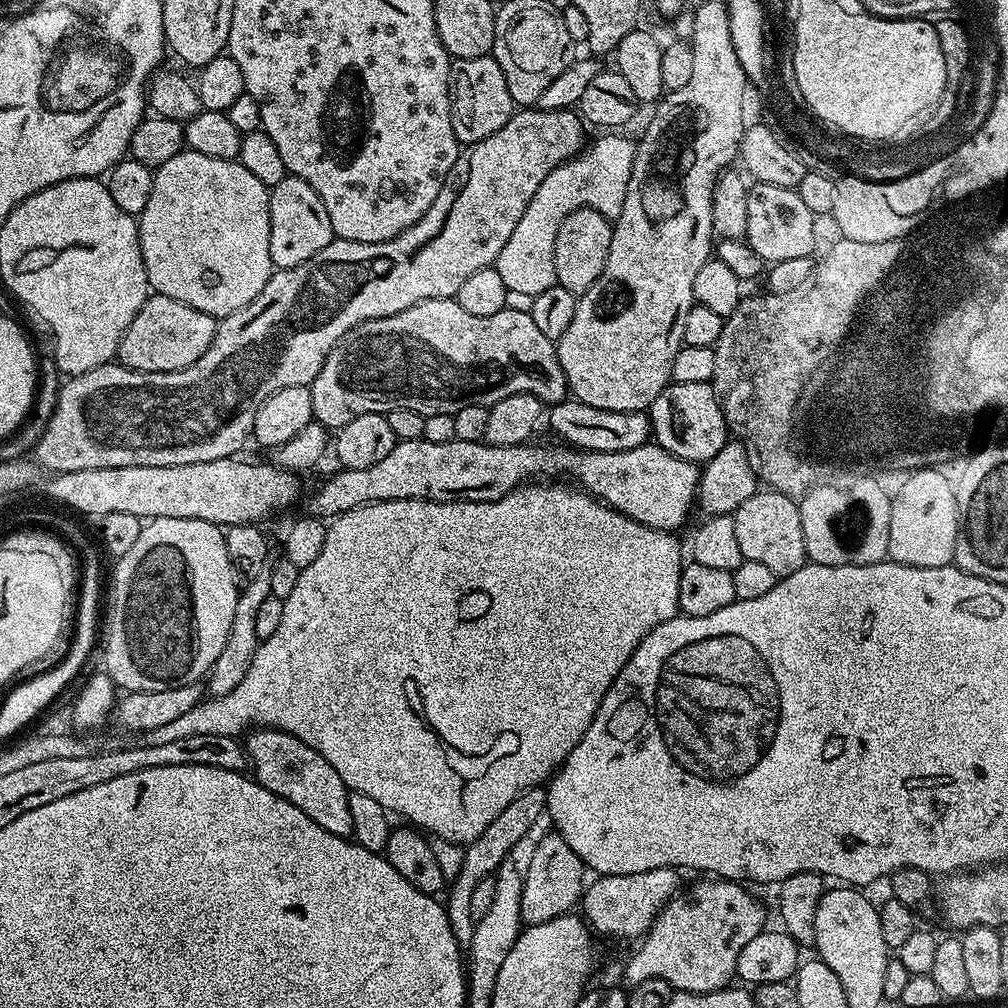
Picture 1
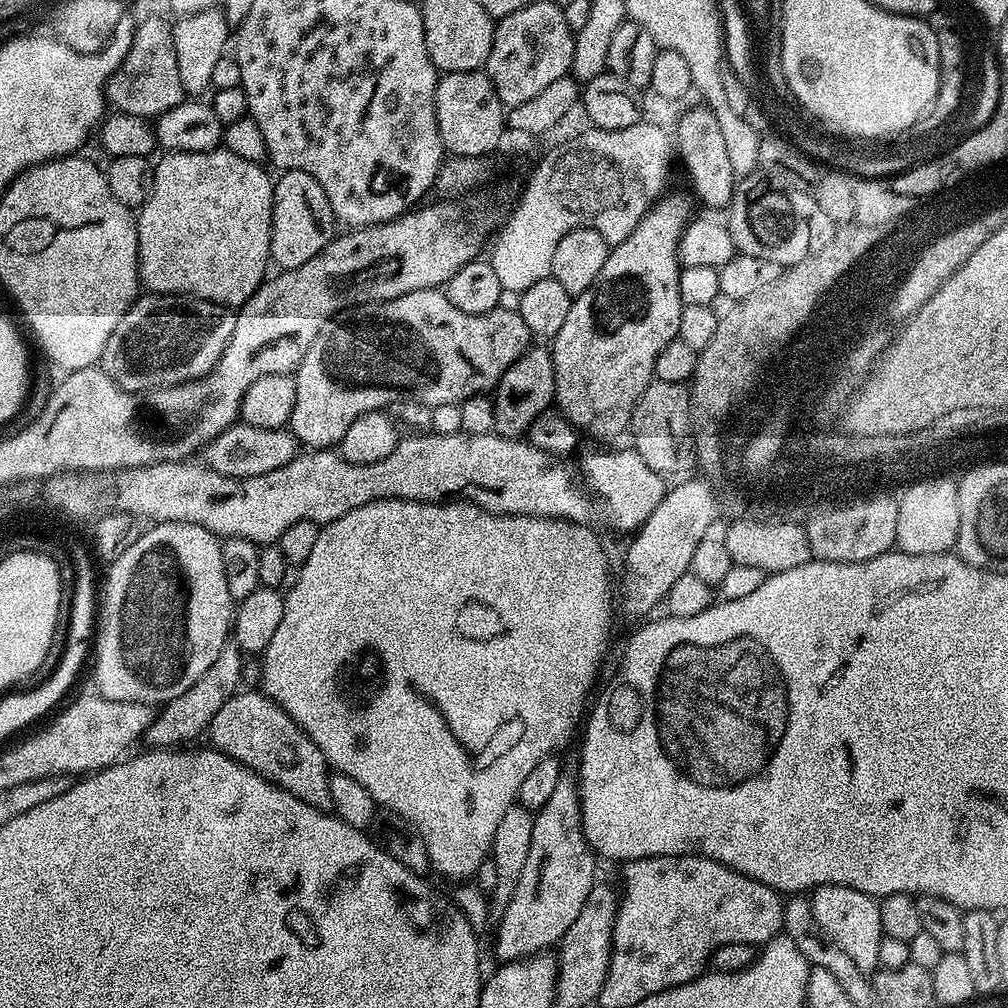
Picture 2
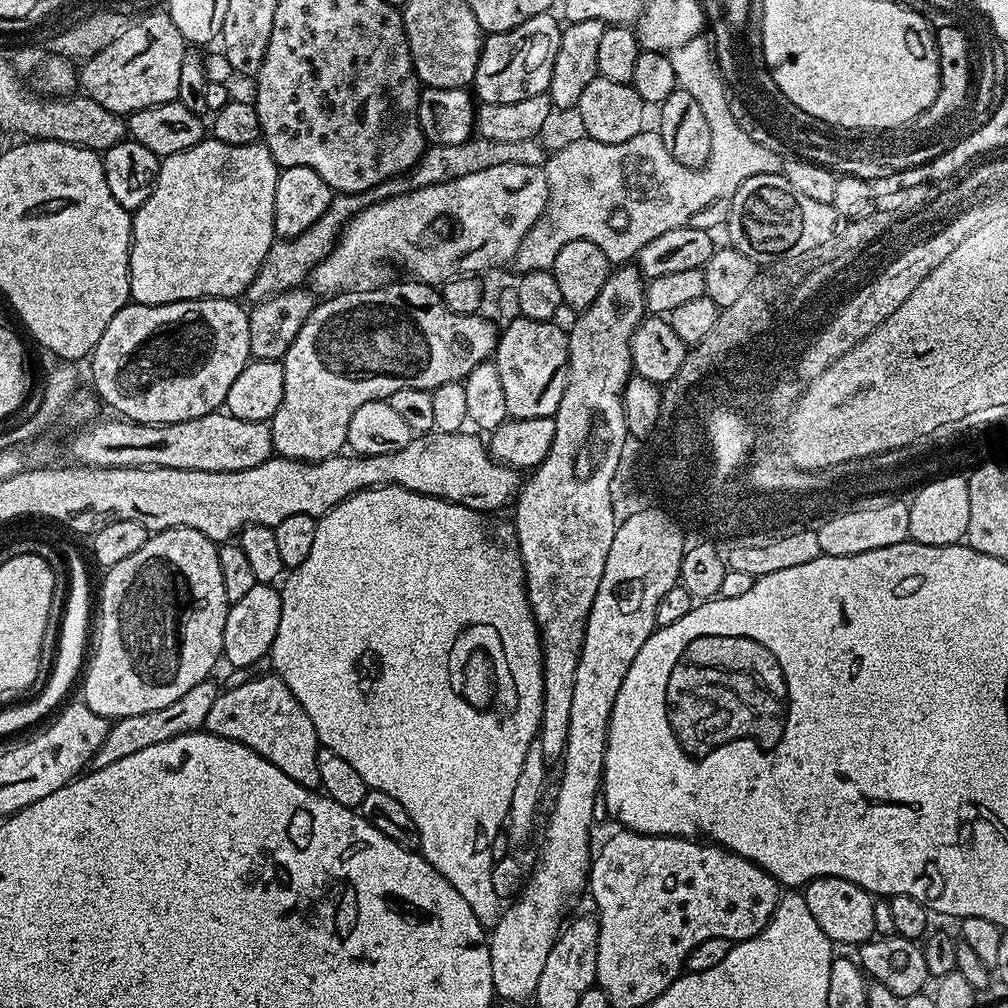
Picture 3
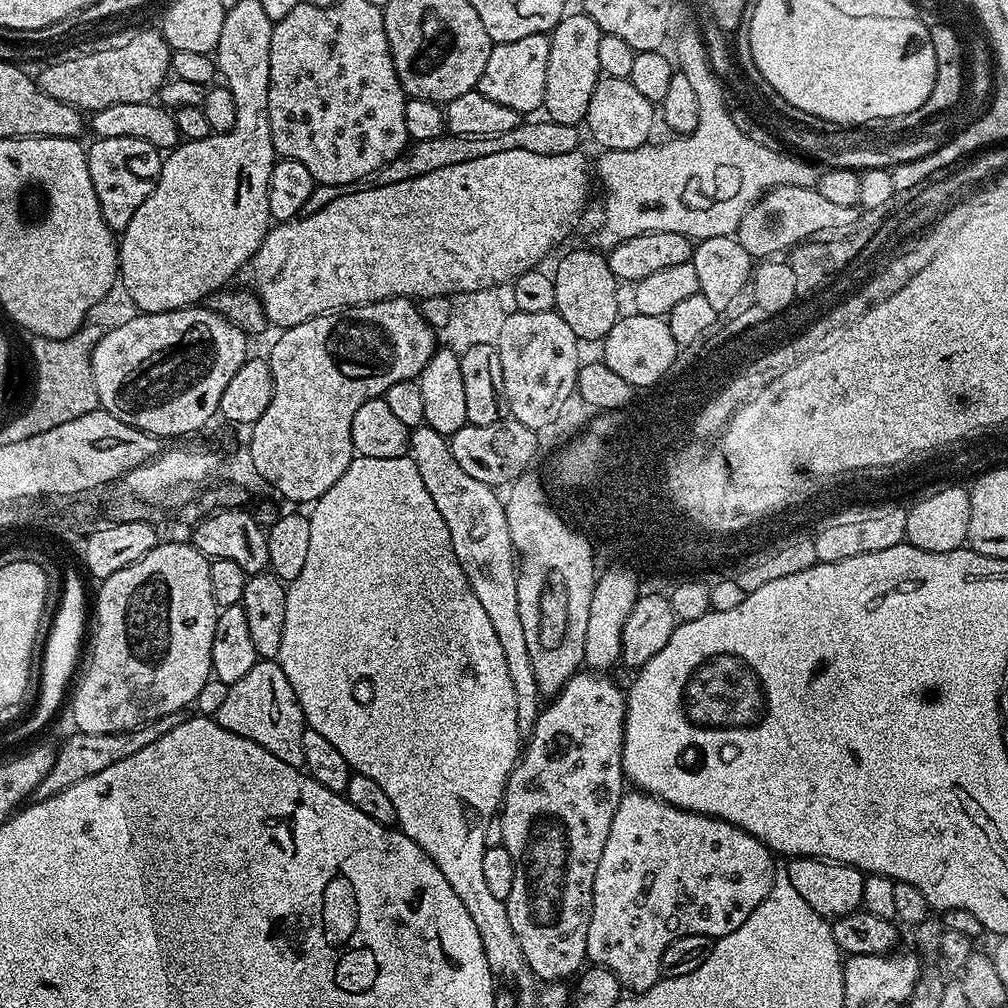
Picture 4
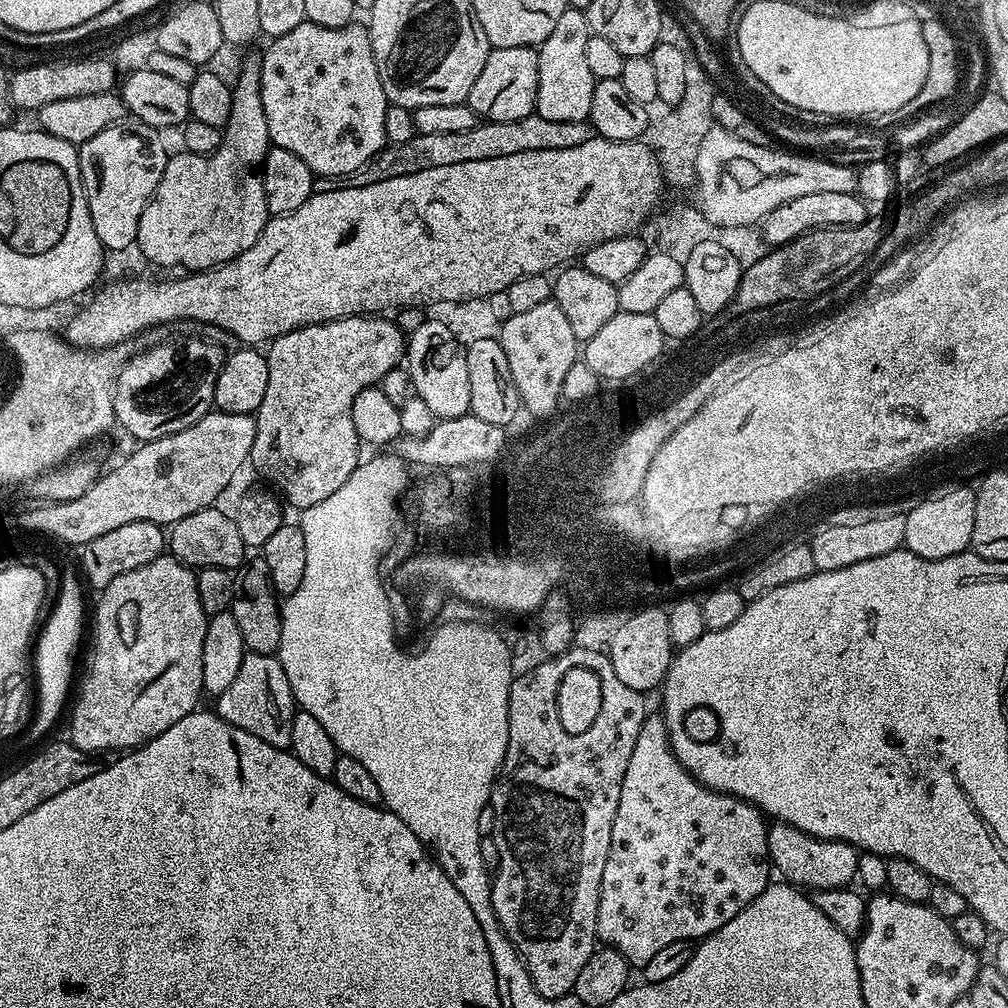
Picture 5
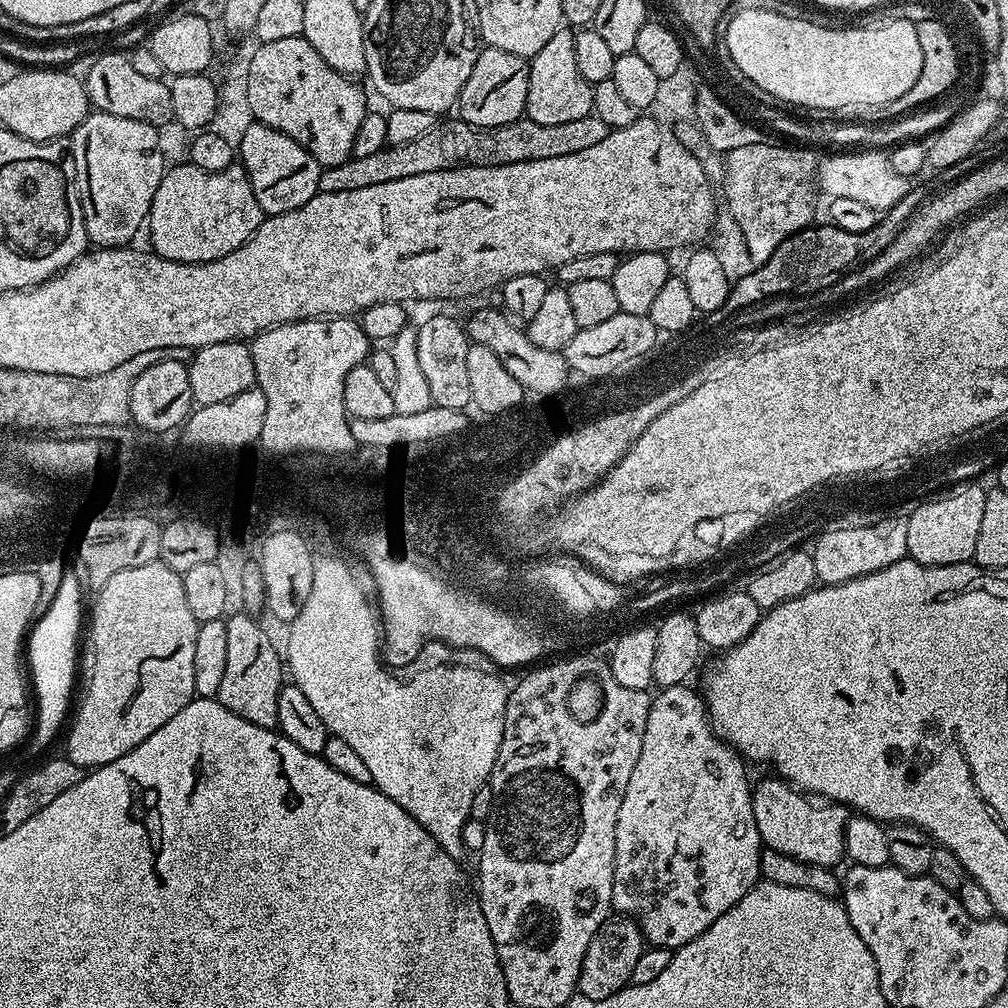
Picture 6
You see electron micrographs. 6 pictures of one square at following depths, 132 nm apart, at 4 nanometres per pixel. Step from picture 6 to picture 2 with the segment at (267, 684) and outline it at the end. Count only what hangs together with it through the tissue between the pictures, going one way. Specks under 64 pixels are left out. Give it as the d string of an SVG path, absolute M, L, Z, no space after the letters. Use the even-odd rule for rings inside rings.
M241 690L214 714L206 733L211 747L216 751L234 758L242 766L257 772L274 786L294 794L294 798L302 798L310 806L323 812L329 811L332 806L330 798L330 765L328 760L314 746L314 742L278 706L265 696L263 691L247 692Z

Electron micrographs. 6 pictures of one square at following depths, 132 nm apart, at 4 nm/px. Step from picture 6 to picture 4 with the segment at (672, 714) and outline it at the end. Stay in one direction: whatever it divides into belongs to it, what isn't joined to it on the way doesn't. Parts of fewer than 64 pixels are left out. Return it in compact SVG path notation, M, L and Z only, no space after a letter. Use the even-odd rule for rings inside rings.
M639 790L625 791L614 822L610 822L610 838L606 838L598 874L594 874L590 930L586 934L588 960L595 967L610 970L621 989L629 993L650 990L662 978L662 954L670 942L683 936L725 936L758 910L776 884L778 865L772 860L774 853L761 840L730 822L683 812Z

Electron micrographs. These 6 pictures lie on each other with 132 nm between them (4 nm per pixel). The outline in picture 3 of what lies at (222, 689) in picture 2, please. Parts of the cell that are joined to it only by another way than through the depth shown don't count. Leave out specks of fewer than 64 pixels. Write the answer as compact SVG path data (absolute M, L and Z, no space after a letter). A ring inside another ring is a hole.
M209 678L198 682L191 690L186 690L182 698L170 702L170 706L162 706L162 710L150 710L150 714L134 714L121 720L111 721L106 742L98 746L94 754L91 767L93 769L102 766L110 766L113 762L119 762L137 750L146 750L146 746L154 746L158 742L170 742L170 738L178 738L187 732L198 732L204 728L206 714L210 714L210 706L214 706L218 695L215 679Z

